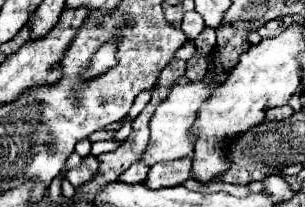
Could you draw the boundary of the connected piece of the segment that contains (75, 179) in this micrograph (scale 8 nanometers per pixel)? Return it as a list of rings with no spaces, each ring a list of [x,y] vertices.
[[[88,154],[88,156],[82,160],[80,166],[76,166],[76,168],[72,168],[72,170],[66,172],[66,178],[68,178],[68,182],[70,182],[74,188],[78,188],[78,186],[82,186],[84,182],[92,180],[92,178],[98,174],[98,170],[100,170],[98,158],[92,156],[92,154]]]

